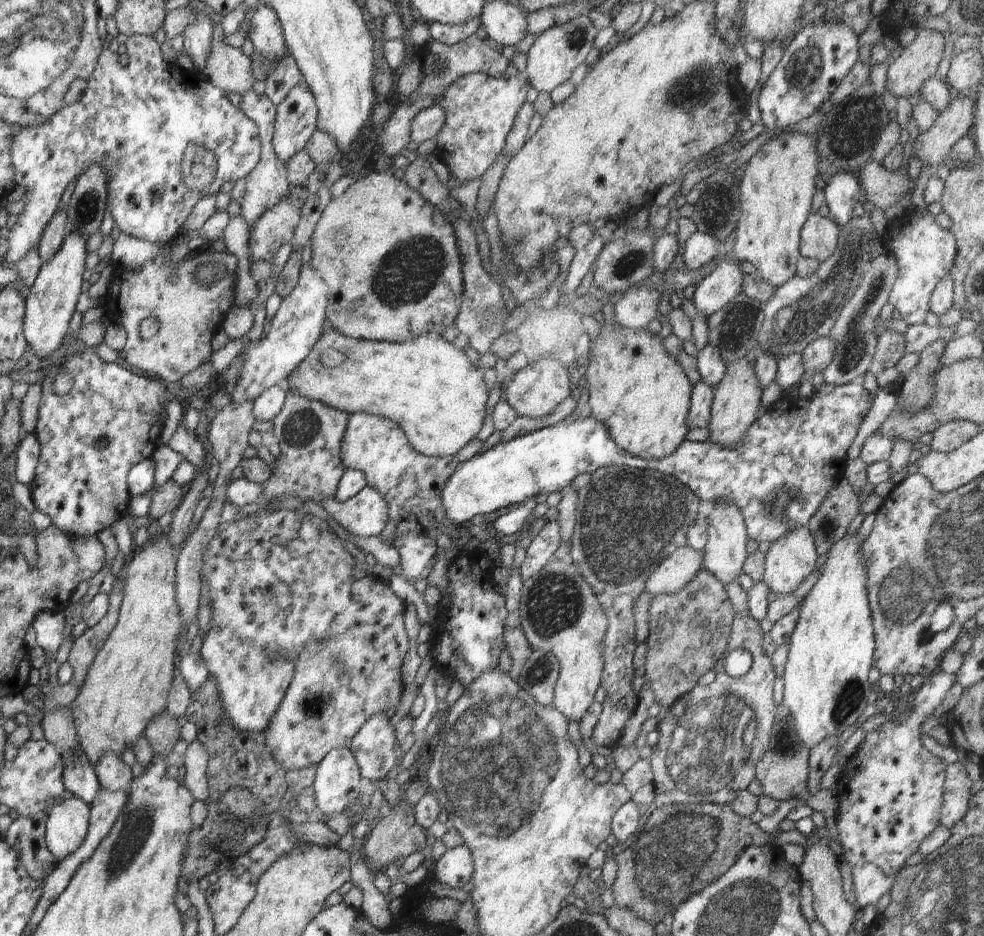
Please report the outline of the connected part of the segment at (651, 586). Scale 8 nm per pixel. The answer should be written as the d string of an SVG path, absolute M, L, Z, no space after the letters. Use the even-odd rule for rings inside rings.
M689 545L676 548L645 583L645 591L652 595L674 594L682 590L696 572L703 568L703 552L693 550Z

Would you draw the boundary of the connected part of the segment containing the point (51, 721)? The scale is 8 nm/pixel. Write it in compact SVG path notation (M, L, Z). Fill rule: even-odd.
M56 708L56 710L52 710L52 712L45 712L41 726L44 729L44 739L56 748L56 751L62 758L64 764L64 772L62 774L64 787L89 806L92 804L92 800L96 798L96 794L100 792L102 786L100 782L98 782L93 766L90 766L90 762L86 760L84 752L80 750L80 744L78 744L78 738L76 738L76 730L74 730L74 722L72 722L70 709Z

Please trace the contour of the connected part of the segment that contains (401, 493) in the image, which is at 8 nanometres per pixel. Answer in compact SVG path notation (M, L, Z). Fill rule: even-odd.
M358 412L352 413L348 416L348 424L346 424L346 432L344 432L344 436L342 436L342 442L340 442L340 460L342 462L342 466L345 469L354 469L362 472L366 481L368 482L367 487L374 488L378 493L381 494L382 500L386 502L386 506L388 506L388 518L395 522L396 534L406 534L406 532L416 532L416 534L427 535L428 530L438 529L440 526L447 527L451 524L451 521L446 516L446 510L444 510L444 506L442 506L442 490L444 490L444 486L448 484L448 480L450 480L450 476L456 472L456 468L458 468L459 460L456 456L446 456L446 457L426 457L418 452L414 451L414 448L410 447L410 444L404 435L404 432L400 430L400 426L398 424L394 424L392 420L386 420L386 418L378 418L378 416L372 416L372 414L366 414L366 412Z

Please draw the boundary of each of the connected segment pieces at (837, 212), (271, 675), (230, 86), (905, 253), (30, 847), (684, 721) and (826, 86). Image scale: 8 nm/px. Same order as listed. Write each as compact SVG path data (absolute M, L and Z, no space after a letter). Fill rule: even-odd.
M836 172L823 190L830 218L839 227L846 226L856 216L854 208L864 201L861 184L850 172Z
M210 628L208 636L200 648L200 653L206 664L208 676L214 678L214 682L216 682L216 690L220 694L222 708L224 708L228 720L232 722L232 726L238 732L258 732L258 734L266 732L270 718L276 714L276 710L282 704L293 680L294 665L292 662L288 658L274 658L274 660L268 660L262 666L262 670L249 673L244 656L236 660L230 656L228 650L222 648L218 628Z
M216 24L211 39L210 56L202 72L210 84L224 93L236 92L242 97L253 90L252 61L238 49L224 42L224 32Z
M911 208L907 222L896 226L896 220L892 230L888 232L890 244L885 250L892 252L898 262L898 276L892 286L888 303L894 306L901 314L901 319L907 325L924 323L929 312L929 303L932 292L942 278L950 275L957 254L957 243L948 229L942 228L934 217L925 209Z
M46 812L34 814L32 818L19 817L13 820L3 839L18 852L24 870L34 880L46 881L59 860L48 850L45 840Z
M738 581L730 582L725 586L725 590L734 612L727 651L736 648L748 650L753 657L752 668L744 676L733 678L724 671L725 662L721 659L712 670L716 672L716 680L711 680L708 686L694 687L669 708L666 718L657 726L660 733L658 744L650 748L649 762L653 773L652 786L656 792L654 802L657 808L677 803L731 804L740 792L747 791L749 783L755 778L756 764L760 762L770 744L772 726L776 720L777 705L774 703L773 691L777 678L772 669L771 658L765 655L762 648L763 633L760 623L750 615L747 592L744 592Z
M825 18L807 24L796 34L791 43L784 49L784 56L758 96L758 104L762 113L762 124L768 130L786 129L819 112L822 104L827 102L832 93L848 75L852 66L859 60L859 35L843 22L829 22Z

